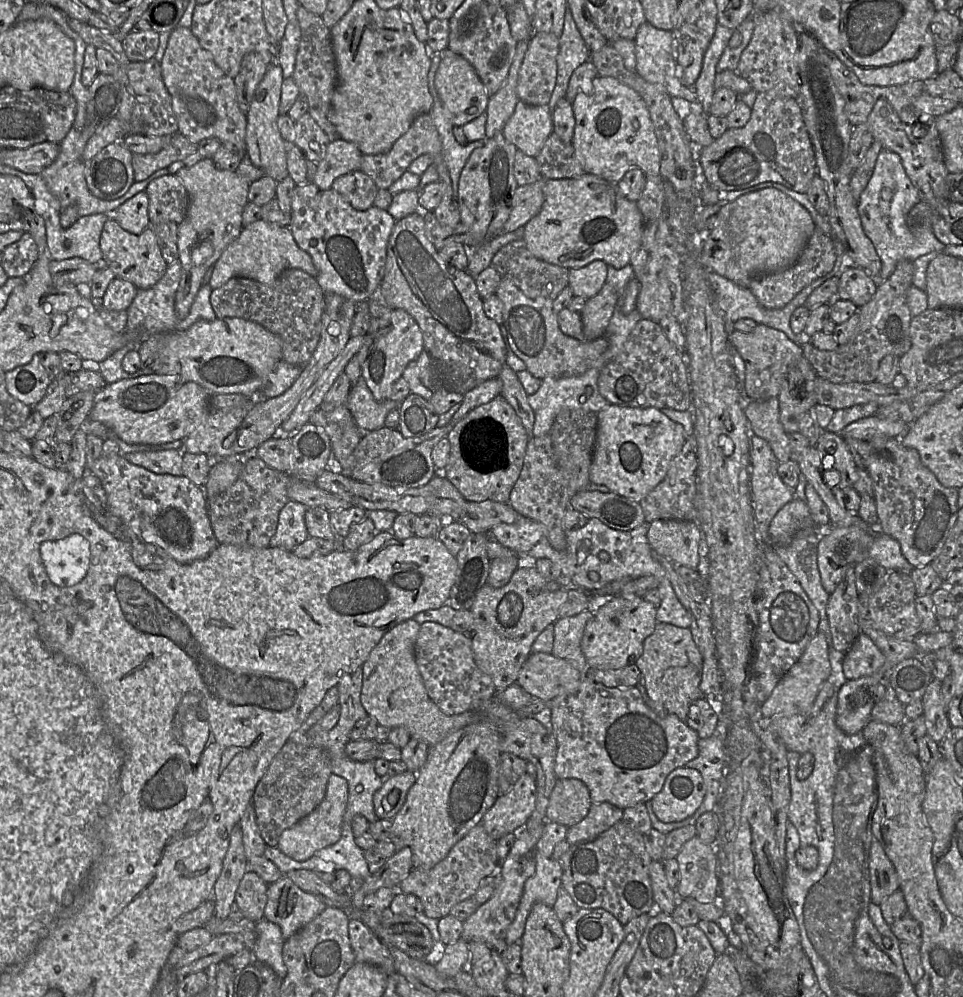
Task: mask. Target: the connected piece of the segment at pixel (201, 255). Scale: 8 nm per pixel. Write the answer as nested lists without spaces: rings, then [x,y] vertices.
[[[203,158],[191,167],[184,166],[175,175],[188,194],[188,209],[185,219],[178,225],[177,240],[181,279],[175,295],[175,313],[178,320],[183,320],[190,311],[207,270],[241,233],[242,212],[248,203],[250,183],[235,171],[218,169],[212,158]]]

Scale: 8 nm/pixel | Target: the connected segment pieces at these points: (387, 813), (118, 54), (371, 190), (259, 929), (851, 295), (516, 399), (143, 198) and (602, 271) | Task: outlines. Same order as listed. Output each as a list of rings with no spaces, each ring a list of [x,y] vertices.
[[[407,770],[387,777],[373,795],[374,811],[379,820],[392,819],[405,802],[410,787],[416,781],[417,772]]]
[[[69,18],[69,26],[86,42],[86,44],[91,44],[96,48],[106,49],[121,64],[128,64],[131,62],[123,49],[121,39],[116,35],[77,19]]]
[[[353,170],[337,177],[331,188],[358,211],[373,206],[379,190],[374,180],[361,170]]]
[[[265,918],[256,923],[257,940],[253,949],[254,960],[270,966],[274,972],[284,979],[287,967],[283,961],[285,939],[280,927]]]
[[[851,267],[840,275],[837,297],[848,300],[858,308],[867,304],[875,295],[878,285],[862,268]]]
[[[505,363],[497,378],[502,382],[501,395],[521,419],[529,438],[533,437],[535,414],[528,403],[528,395],[519,381],[517,373]]]
[[[140,191],[120,205],[112,217],[129,233],[140,234],[150,226],[148,195]]]
[[[595,260],[582,268],[569,269],[569,286],[574,296],[590,299],[606,283],[608,268],[602,260]]]

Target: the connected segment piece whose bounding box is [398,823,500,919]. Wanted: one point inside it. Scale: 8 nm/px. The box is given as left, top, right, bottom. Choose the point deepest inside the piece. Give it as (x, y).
(457, 877)

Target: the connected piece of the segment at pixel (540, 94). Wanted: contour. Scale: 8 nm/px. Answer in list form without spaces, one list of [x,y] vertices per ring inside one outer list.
[[[536,32],[519,71],[517,95],[531,106],[548,105],[557,83],[560,38]]]

